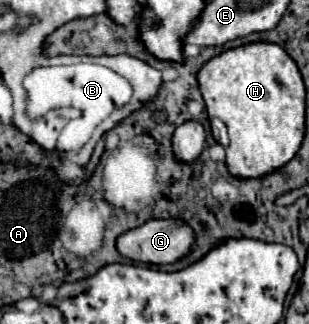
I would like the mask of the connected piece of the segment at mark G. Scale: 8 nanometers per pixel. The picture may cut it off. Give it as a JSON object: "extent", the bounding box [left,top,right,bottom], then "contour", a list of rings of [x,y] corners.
{"extent":[116,219,194,265],"contour":[[[152,219],[152,221],[146,221],[144,225],[140,225],[136,229],[130,229],[126,233],[122,233],[116,239],[116,249],[118,249],[120,255],[124,255],[132,261],[156,263],[158,265],[158,263],[174,263],[180,257],[188,255],[192,243],[194,243],[194,233],[186,223],[176,221],[176,219],[168,219],[168,221]]]}

